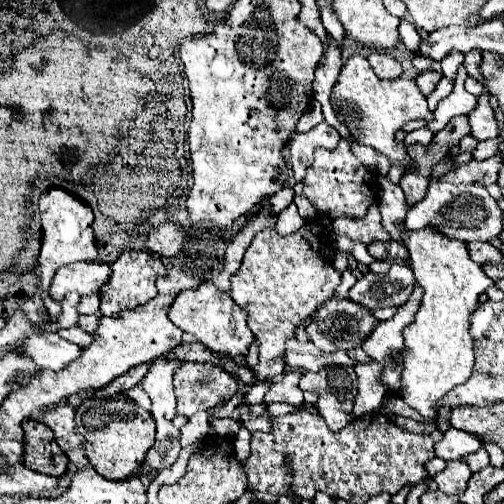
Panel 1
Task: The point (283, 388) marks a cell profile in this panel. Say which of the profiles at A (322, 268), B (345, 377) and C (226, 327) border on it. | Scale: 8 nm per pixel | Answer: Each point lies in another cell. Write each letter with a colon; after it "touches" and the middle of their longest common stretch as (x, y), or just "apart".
A: touches (280, 375)
B: touches (299, 380)
C: apart

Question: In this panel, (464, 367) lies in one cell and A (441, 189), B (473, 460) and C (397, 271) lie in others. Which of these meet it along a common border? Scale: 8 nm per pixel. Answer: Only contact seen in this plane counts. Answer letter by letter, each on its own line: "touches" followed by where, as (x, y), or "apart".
A: touches (437, 229)
B: apart
C: touches (413, 273)

